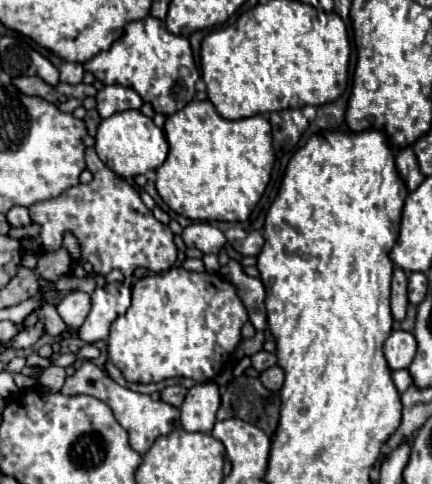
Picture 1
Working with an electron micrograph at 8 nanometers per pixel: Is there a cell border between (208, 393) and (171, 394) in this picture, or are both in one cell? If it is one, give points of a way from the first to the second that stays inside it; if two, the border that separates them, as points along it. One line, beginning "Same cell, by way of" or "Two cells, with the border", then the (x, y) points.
Two cells, with the border (179, 407), (182, 407), (188, 390)

